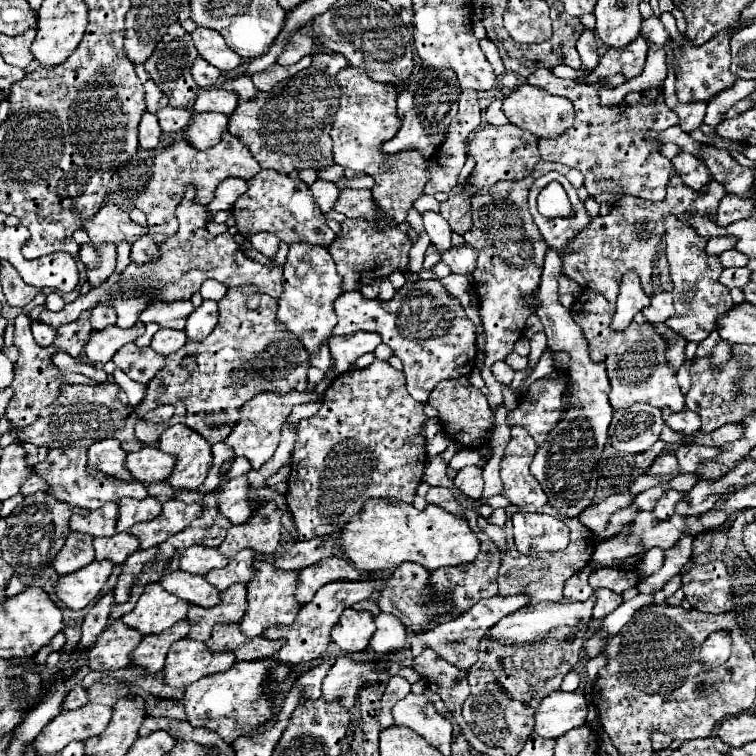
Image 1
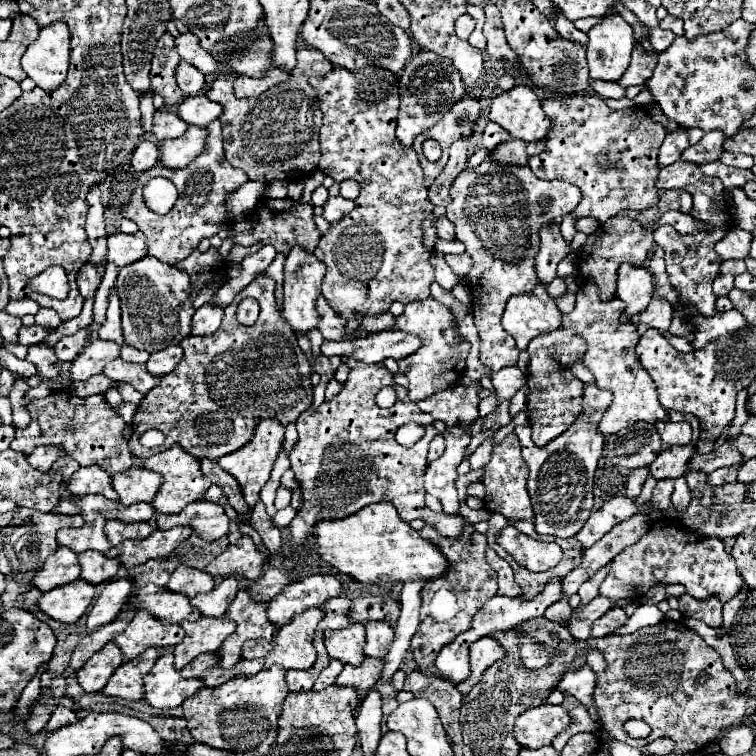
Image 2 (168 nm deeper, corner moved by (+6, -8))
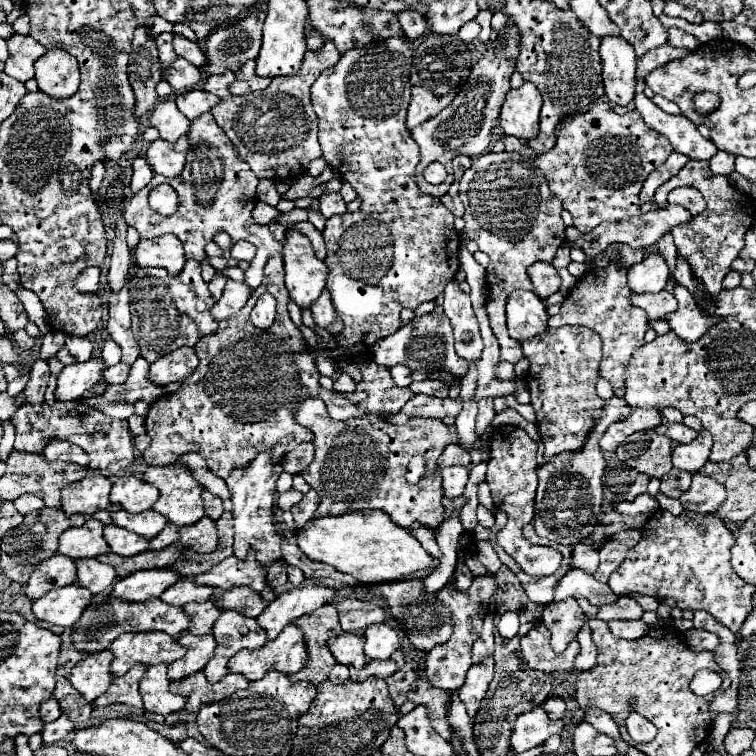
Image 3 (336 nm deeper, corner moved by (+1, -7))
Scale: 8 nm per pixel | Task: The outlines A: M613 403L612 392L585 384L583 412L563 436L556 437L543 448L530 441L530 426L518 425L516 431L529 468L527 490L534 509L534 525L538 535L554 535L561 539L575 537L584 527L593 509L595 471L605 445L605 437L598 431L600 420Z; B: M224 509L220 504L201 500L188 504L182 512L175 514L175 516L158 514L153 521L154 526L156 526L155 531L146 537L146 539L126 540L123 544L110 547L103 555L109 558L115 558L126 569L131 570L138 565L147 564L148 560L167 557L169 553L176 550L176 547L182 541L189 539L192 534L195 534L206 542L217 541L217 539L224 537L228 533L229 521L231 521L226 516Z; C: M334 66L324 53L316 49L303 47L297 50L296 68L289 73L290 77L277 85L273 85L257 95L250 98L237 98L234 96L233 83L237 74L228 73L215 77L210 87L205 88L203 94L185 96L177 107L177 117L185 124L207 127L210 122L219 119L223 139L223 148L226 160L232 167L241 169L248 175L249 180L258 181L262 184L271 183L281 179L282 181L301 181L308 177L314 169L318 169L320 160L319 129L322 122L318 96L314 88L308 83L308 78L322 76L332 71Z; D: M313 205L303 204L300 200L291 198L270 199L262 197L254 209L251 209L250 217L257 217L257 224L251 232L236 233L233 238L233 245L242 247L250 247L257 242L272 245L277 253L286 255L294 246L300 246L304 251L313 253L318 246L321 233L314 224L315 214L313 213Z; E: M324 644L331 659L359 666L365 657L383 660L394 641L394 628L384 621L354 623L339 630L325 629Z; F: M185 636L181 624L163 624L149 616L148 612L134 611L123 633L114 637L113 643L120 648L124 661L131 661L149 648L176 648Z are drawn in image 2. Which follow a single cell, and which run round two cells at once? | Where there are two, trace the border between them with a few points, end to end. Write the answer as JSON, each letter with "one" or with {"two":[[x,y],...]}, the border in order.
{"A":"one","B":{"two":[[156,528],[166,530],[177,525],[184,525],[189,527],[193,533]]},"C":{"two":[[203,93],[221,106],[219,118]]},"D":"one","E":{"two":[[365,624],[362,649],[365,656]]},"F":"one"}

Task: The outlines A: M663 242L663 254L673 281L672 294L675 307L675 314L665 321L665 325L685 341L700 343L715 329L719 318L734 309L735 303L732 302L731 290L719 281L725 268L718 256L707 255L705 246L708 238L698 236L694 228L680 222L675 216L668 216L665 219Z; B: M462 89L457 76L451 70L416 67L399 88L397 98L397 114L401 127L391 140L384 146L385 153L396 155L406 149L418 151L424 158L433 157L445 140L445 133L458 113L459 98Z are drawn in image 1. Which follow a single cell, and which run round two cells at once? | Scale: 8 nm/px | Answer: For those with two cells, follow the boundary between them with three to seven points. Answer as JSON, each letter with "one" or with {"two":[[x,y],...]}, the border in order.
{"A":"one","B":"one"}

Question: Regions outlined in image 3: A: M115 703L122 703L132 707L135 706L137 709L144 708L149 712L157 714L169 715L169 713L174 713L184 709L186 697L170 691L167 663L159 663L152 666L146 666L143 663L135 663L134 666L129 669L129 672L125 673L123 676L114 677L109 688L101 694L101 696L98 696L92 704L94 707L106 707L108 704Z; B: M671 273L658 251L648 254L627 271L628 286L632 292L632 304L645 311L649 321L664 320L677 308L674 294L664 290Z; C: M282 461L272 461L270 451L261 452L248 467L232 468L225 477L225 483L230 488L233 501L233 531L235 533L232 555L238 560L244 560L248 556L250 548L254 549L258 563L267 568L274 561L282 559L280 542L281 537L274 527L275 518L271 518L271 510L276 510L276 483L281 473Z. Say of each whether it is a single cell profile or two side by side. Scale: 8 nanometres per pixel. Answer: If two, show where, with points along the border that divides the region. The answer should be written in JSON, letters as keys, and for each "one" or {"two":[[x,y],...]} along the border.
{"A":{"two":[[148,666],[138,683],[138,692],[144,707]]},"B":{"two":[[663,289],[654,293],[632,294]]},"C":"one"}

